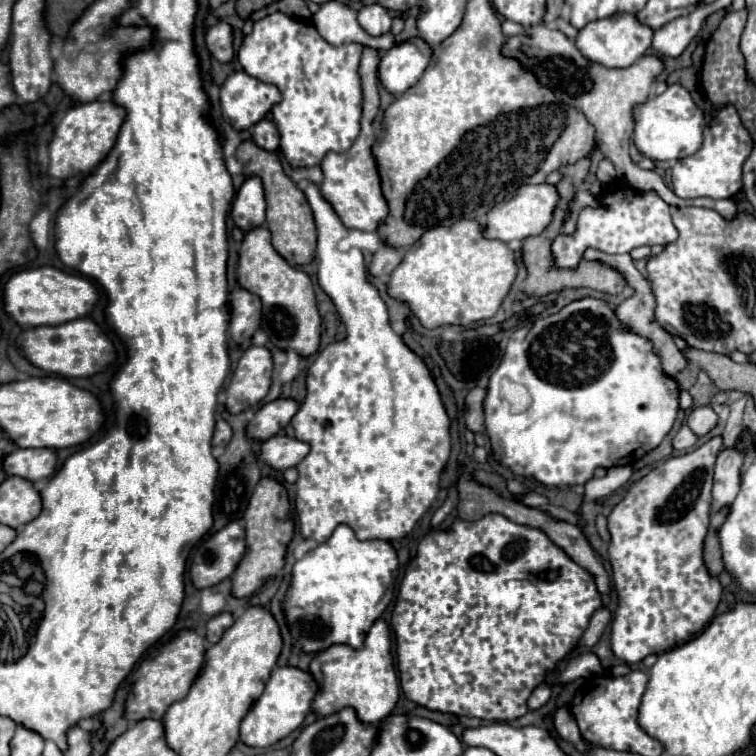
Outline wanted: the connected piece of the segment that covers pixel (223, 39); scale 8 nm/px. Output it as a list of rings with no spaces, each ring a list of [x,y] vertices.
[[[219,21],[217,25],[213,25],[207,35],[205,35],[205,43],[209,53],[221,61],[221,63],[229,63],[233,59],[233,47],[231,47],[231,27],[223,21]]]

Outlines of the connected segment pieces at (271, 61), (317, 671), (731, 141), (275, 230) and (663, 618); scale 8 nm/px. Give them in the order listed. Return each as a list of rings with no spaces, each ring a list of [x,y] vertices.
[[[273,13],[253,25],[237,57],[247,75],[263,83],[277,85],[283,101],[271,109],[273,121],[281,133],[281,153],[293,169],[313,167],[327,153],[345,153],[359,135],[361,125],[361,43],[331,47],[311,21],[293,19],[285,13]]]
[[[377,619],[377,623],[373,623],[361,651],[353,651],[353,647],[345,645],[329,647],[329,651],[321,651],[313,657],[309,671],[319,683],[319,693],[315,695],[313,709],[321,717],[337,713],[343,707],[353,707],[361,721],[379,723],[397,705],[399,681],[391,655],[389,625],[383,619]]]
[[[725,105],[711,113],[711,123],[703,133],[703,147],[687,157],[679,159],[671,169],[673,193],[677,197],[713,197],[713,199],[729,199],[741,191],[741,165],[749,157],[753,149],[753,139],[747,127],[741,123],[737,109],[733,105]]]
[[[243,141],[241,147],[237,149],[237,157],[243,165],[245,175],[257,175],[263,181],[265,199],[267,199],[267,227],[273,235],[273,247],[277,249],[277,253],[291,265],[311,263],[315,259],[315,249],[317,249],[317,229],[313,221],[313,211],[305,195],[285,173],[279,157],[271,151],[257,147],[253,141]]]
[[[713,437],[691,453],[669,457],[665,463],[651,469],[643,479],[635,481],[627,495],[613,507],[611,515],[607,517],[607,527],[611,533],[609,561],[619,595],[619,607],[611,627],[611,649],[629,665],[645,659],[651,653],[659,655],[667,649],[673,649],[675,645],[689,641],[693,635],[701,633],[715,615],[723,587],[719,579],[707,571],[703,561],[703,543],[711,519],[713,467],[721,447],[721,437]]]

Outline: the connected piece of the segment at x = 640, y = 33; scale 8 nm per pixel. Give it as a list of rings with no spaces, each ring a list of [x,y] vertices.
[[[633,13],[611,15],[609,19],[597,19],[597,21],[585,25],[575,39],[575,45],[589,61],[597,61],[605,67],[633,65],[639,57],[645,55],[645,51],[651,47],[651,43],[653,43],[653,29],[645,27]]]

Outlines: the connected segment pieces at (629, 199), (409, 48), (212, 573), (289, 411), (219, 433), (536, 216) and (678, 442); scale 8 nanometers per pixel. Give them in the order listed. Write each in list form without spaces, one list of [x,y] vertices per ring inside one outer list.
[[[615,181],[607,185],[597,209],[583,209],[579,215],[575,235],[559,235],[553,241],[553,255],[557,267],[577,267],[587,247],[597,247],[605,253],[629,253],[641,245],[667,245],[677,239],[677,229],[671,223],[669,205],[655,193],[641,193]]]
[[[421,37],[397,43],[381,57],[381,83],[393,95],[405,93],[409,87],[413,87],[413,83],[417,83],[417,79],[421,79],[431,57],[433,49]]]
[[[241,521],[225,525],[203,541],[193,553],[191,581],[197,589],[213,587],[233,575],[245,553],[245,527]]]
[[[275,399],[267,405],[263,405],[257,413],[253,423],[247,425],[247,435],[251,439],[269,439],[277,435],[297,413],[299,403],[295,399]]]
[[[219,419],[215,425],[215,435],[213,435],[213,445],[215,447],[227,447],[231,441],[231,427],[225,419]]]
[[[525,185],[519,187],[517,193],[509,199],[493,207],[487,215],[487,229],[485,235],[489,239],[499,239],[499,241],[513,241],[513,239],[525,239],[531,235],[541,235],[545,227],[553,221],[553,207],[557,207],[557,189],[555,185]]]
[[[683,425],[679,429],[679,433],[673,437],[673,447],[679,449],[679,451],[681,449],[691,449],[695,443],[697,443],[697,435],[687,425]]]

